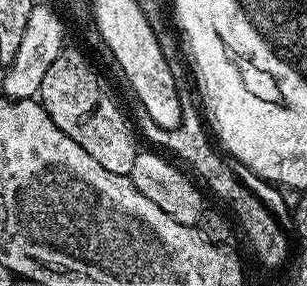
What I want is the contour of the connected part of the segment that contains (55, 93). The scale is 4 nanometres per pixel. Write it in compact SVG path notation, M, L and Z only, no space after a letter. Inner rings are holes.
M66 47L60 55L56 55L44 75L38 97L52 123L56 123L56 127L60 127L68 139L84 147L84 151L88 151L88 155L92 155L92 159L104 167L104 171L130 176L132 163L136 163L136 155L140 152L140 145L134 142L135 130L124 109L122 114L121 107L106 94L97 71L80 50Z

